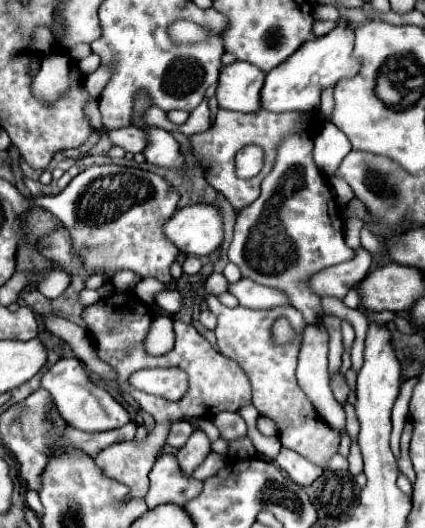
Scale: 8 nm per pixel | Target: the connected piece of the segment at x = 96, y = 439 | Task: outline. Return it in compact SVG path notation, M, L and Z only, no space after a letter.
M129 422L121 428L115 428L115 430L107 430L107 432L95 432L95 434L87 434L87 432L81 432L81 430L75 430L75 428L69 428L67 430L67 436L69 440L85 450L91 458L95 458L103 448L111 446L111 444L117 444L117 442L125 442L125 440L133 440L135 438L135 430L137 430L137 424L135 422Z

